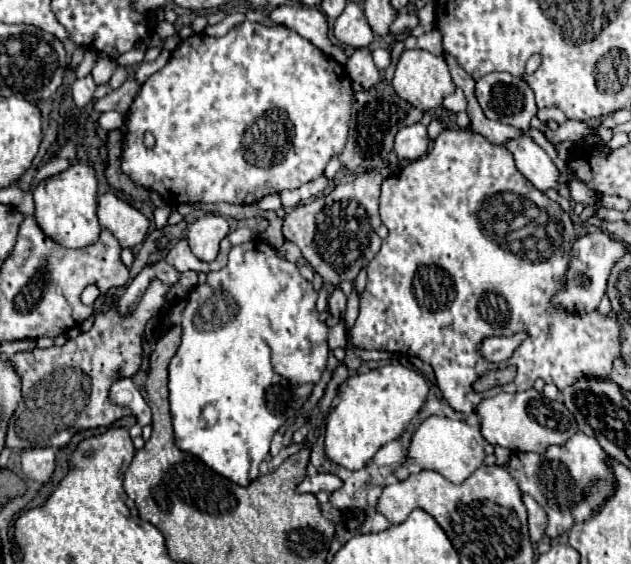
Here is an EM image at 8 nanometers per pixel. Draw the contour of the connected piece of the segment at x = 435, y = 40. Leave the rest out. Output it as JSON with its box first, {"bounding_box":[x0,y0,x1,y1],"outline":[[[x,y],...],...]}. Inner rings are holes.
{"bounding_box":[406,28,444,58],"outline":[[[434,28],[418,38],[414,38],[412,34],[406,38],[406,48],[422,48],[422,50],[428,50],[440,58],[444,58],[444,48],[442,48],[442,34]]]}

